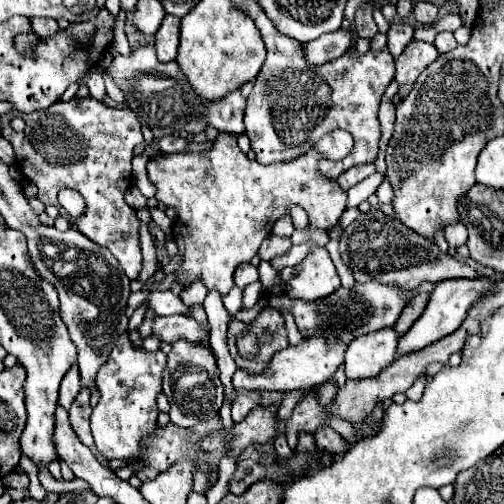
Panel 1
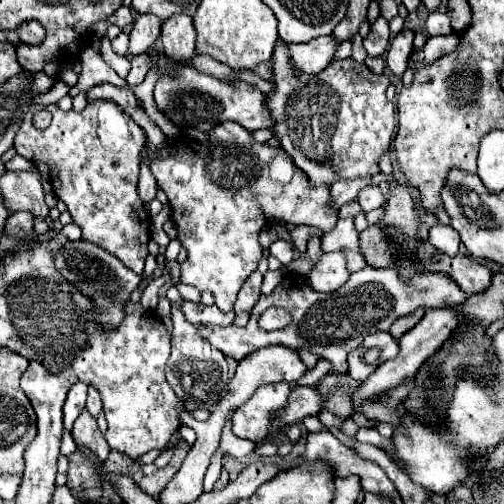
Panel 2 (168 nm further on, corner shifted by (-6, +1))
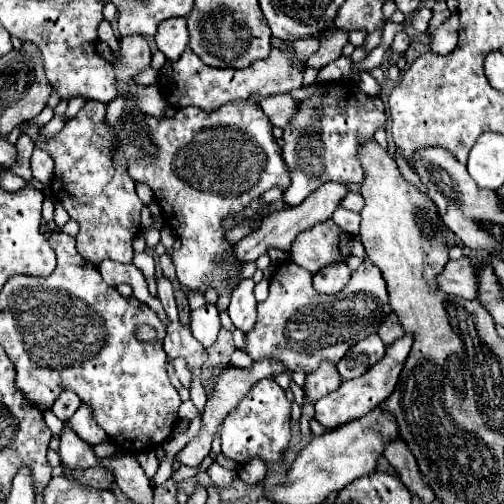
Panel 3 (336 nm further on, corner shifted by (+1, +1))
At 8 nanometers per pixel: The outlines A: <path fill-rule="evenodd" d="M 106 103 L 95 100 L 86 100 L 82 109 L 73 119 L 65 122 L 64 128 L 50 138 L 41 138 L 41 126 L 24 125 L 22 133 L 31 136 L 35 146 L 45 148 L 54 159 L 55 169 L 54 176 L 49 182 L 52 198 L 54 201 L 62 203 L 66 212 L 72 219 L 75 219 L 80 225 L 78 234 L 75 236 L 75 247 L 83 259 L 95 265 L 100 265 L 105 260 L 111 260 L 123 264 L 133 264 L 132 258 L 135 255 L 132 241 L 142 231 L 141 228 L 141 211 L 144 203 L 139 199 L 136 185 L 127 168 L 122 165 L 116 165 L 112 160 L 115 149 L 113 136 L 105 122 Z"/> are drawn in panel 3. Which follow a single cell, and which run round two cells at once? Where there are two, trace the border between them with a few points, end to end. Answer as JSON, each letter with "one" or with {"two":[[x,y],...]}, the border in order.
{"A":"one"}

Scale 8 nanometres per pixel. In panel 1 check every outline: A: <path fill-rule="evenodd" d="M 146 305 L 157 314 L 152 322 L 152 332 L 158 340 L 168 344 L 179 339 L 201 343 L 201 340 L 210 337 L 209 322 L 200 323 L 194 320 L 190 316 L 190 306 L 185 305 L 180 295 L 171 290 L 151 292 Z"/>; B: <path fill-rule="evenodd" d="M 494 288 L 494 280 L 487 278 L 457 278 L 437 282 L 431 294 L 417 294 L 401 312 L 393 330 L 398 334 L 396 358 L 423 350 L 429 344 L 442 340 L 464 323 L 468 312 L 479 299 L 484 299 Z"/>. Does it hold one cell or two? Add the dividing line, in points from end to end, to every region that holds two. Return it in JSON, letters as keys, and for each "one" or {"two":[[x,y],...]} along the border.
{"A":{"two":[[189,315],[174,313],[157,317]]},"B":{"two":[[430,294],[422,312],[407,331],[399,337]]}}

